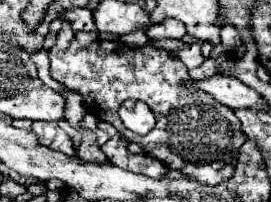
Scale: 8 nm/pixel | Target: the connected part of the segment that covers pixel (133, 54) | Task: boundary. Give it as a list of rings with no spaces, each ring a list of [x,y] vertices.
[[[64,19],[56,45],[48,55],[52,79],[80,93],[86,111],[92,111],[98,119],[110,121],[118,131],[122,131],[122,123],[114,111],[118,111],[120,103],[124,99],[144,101],[156,117],[156,127],[144,137],[130,135],[128,131],[124,133],[128,141],[140,143],[168,169],[176,169],[192,181],[206,185],[220,185],[234,175],[238,151],[246,141],[240,119],[230,107],[218,103],[212,95],[206,95],[204,91],[186,91],[182,79],[190,79],[188,69],[182,61],[170,57],[168,51],[152,45],[126,47],[114,41],[94,41],[88,47],[82,47]]]

